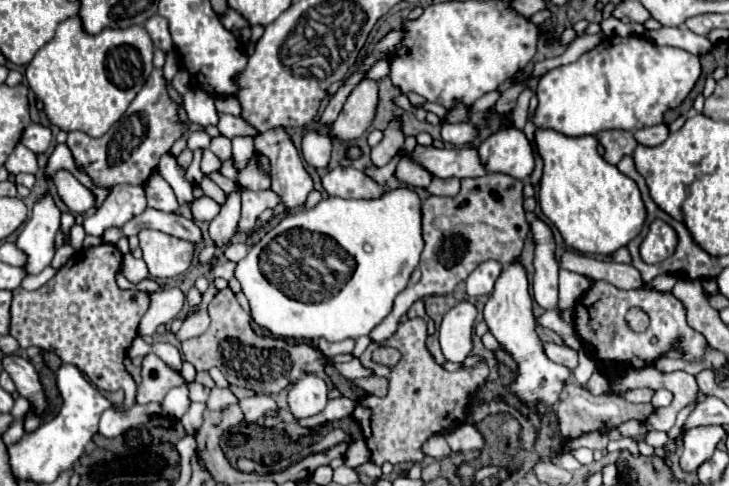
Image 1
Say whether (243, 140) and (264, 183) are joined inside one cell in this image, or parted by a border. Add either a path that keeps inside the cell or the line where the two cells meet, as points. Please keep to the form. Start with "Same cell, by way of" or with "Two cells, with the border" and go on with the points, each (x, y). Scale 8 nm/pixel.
Two cells, with the border (232, 156), (235, 158), (235, 164), (238, 167), (243, 167), (245, 162), (248, 162), (249, 158), (252, 158), (253, 154), (255, 154)

